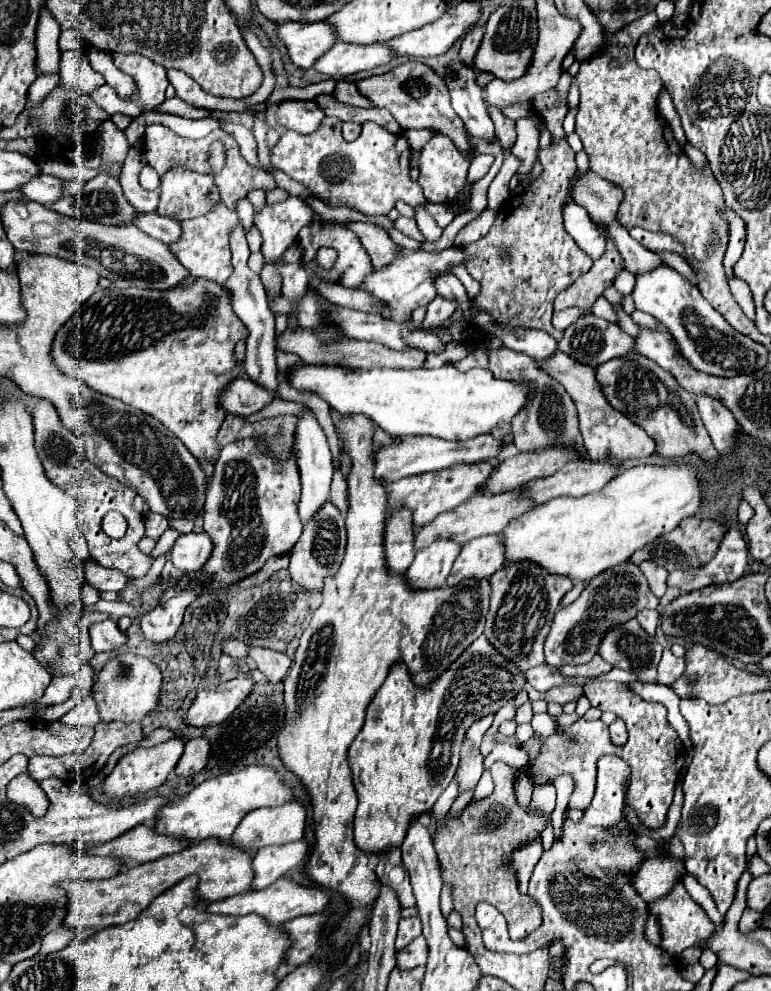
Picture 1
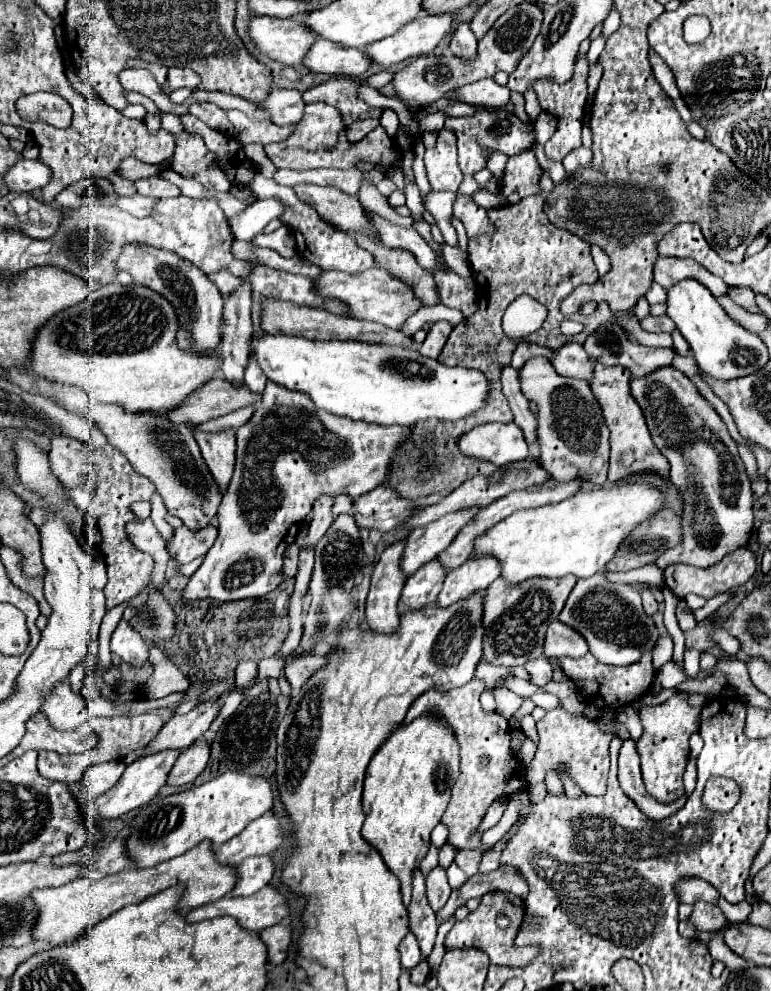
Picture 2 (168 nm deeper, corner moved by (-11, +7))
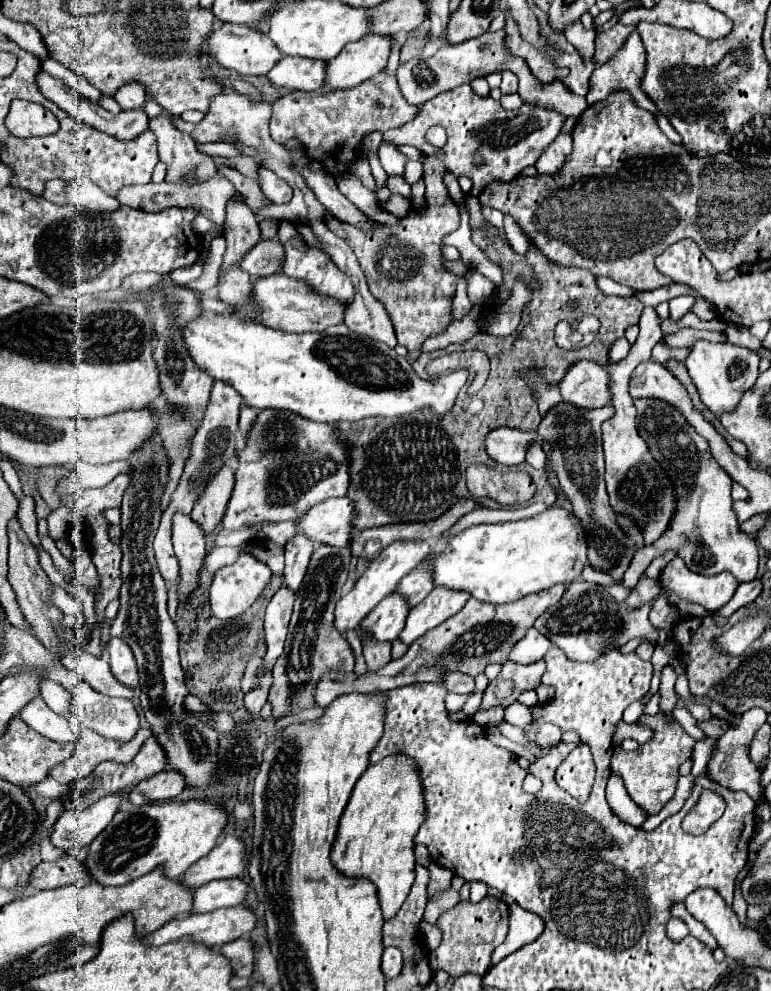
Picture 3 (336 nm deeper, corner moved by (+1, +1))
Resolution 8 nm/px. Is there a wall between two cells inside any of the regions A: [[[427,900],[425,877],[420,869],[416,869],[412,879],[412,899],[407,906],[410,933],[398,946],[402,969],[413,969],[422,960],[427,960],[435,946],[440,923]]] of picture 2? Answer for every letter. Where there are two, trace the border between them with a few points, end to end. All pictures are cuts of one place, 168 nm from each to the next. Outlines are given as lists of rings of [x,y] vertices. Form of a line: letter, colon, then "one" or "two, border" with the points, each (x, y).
A: two, border (410, 933), (417, 941), (422, 959)

